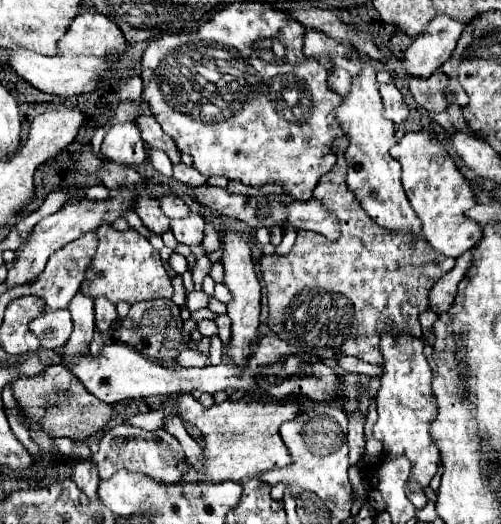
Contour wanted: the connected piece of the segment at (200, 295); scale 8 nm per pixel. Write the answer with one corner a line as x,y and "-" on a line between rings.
193,291
193,293
189,293
187,295
187,309
189,311
197,311
197,309
205,309
205,307
209,307
209,301
211,301
211,297
207,295
207,293
203,293
203,291

